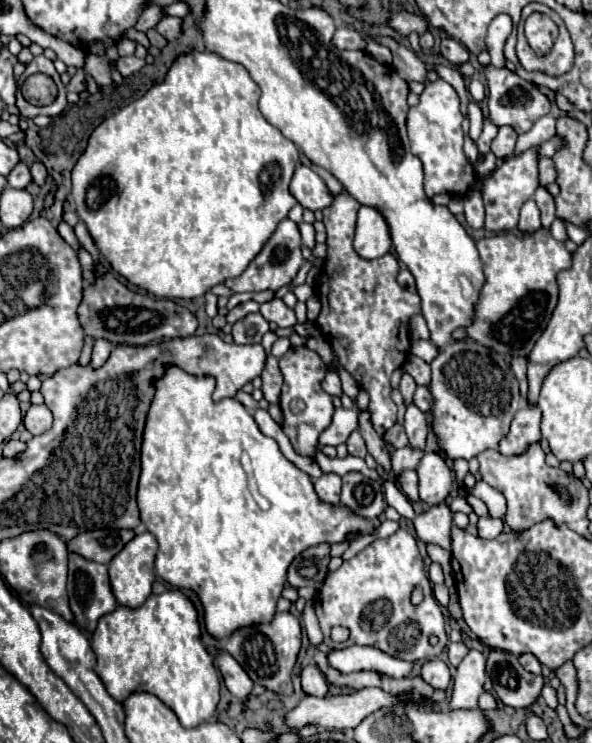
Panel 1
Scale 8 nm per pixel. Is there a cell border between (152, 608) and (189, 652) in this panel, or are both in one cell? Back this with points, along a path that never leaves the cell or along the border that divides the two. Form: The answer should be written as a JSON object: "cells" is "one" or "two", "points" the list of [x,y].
{"cells":"one","points":[[149,625],[172,655]]}

